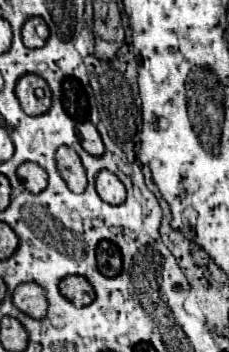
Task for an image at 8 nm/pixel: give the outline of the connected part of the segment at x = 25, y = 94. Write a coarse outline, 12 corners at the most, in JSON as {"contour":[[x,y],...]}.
{"contour":[[24,75],[16,95],[28,115],[52,105],[50,87],[38,75]]}

